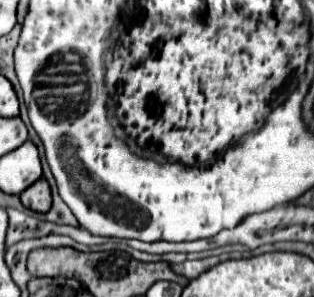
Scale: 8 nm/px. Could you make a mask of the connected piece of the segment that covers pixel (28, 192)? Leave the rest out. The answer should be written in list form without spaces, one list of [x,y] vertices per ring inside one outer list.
[[[40,178],[36,184],[32,184],[30,188],[26,188],[20,194],[20,200],[30,210],[48,212],[50,206],[52,206],[52,196],[50,196],[50,186],[48,186],[46,178]]]

